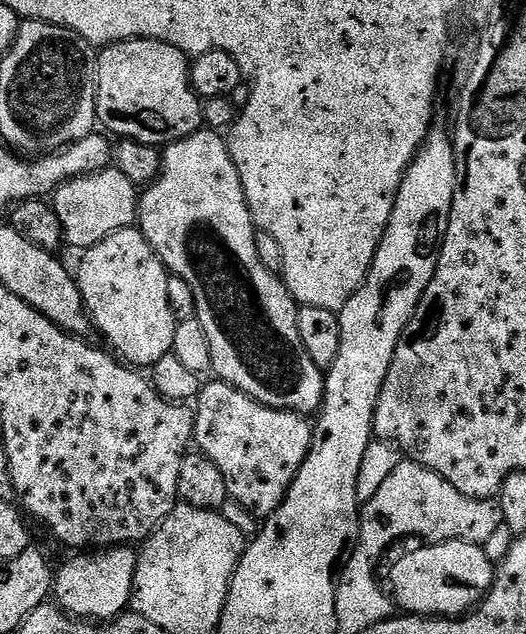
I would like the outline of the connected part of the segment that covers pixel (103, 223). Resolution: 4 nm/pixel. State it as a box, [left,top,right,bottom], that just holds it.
[52,169,139,249]

